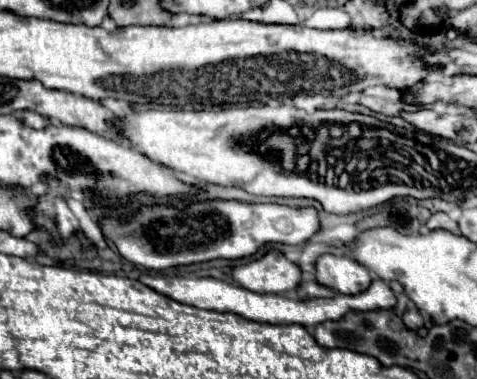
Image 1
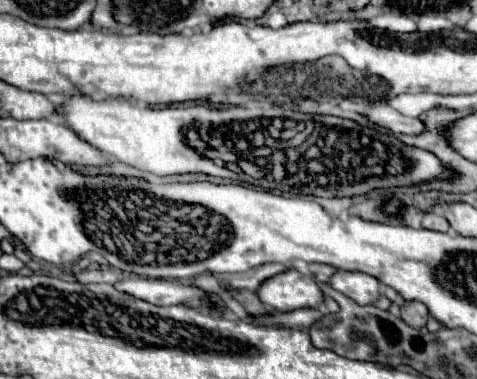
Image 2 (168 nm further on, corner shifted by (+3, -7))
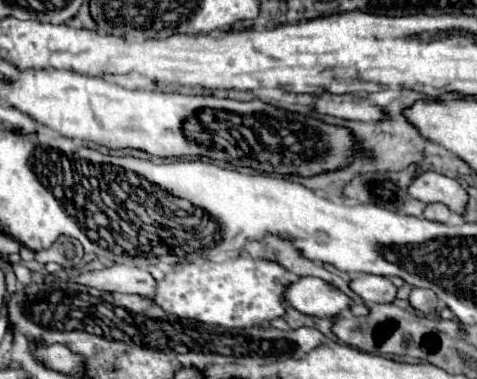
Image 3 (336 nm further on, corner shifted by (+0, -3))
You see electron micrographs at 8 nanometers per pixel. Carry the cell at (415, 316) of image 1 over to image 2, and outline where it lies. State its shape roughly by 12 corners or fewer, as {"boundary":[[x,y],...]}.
{"boundary":[[420,301],[402,305],[402,319],[414,329],[424,327],[430,317]]}

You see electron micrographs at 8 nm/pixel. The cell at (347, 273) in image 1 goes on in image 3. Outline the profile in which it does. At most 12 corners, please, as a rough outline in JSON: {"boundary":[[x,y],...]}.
{"boundary":[[361,273],[349,287],[365,303],[393,303],[387,277]]}

